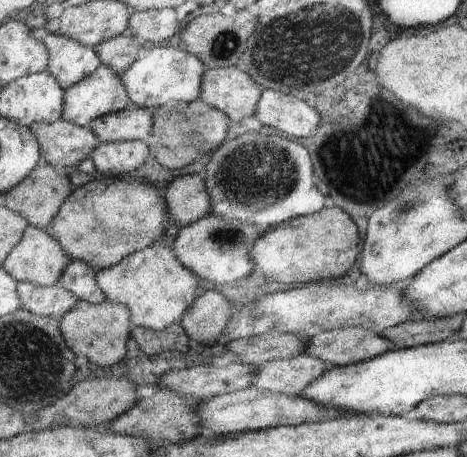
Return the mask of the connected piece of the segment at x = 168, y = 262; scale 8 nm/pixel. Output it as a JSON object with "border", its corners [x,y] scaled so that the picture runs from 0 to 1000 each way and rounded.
{"border":[[[332,532],[283,554],[257,578],[210,591],[206,613],[231,654],[253,665],[268,665],[283,689],[285,711],[347,722],[385,707],[392,687],[415,665],[428,641],[426,611],[420,597],[405,593],[379,567],[370,545]]]}

